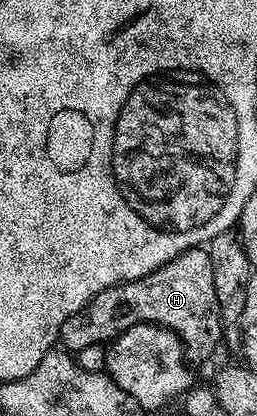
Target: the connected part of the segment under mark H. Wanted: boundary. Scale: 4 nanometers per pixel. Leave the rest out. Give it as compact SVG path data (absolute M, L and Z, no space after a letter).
M207 248L187 249L170 263L158 267L150 275L102 291L82 311L70 315L62 323L59 344L80 355L83 349L103 346L135 325L160 325L177 335L192 333L204 325L204 341L183 342L184 356L189 362L204 361L222 341L218 303L214 299L214 271Z

